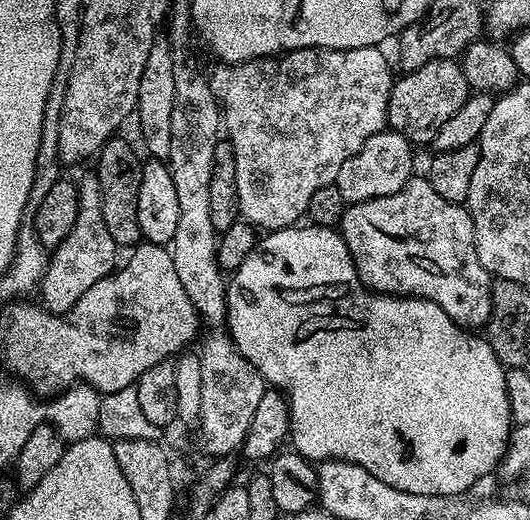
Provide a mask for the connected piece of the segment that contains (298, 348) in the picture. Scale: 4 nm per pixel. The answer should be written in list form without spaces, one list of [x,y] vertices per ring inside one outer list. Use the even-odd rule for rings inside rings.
[[[302,223],[297,227],[275,229],[267,232],[259,240],[258,244],[254,246],[253,251],[248,255],[248,259],[244,259],[244,263],[240,263],[240,267],[233,270],[232,276],[229,278],[226,287],[226,319],[224,325],[229,332],[230,338],[236,343],[240,355],[244,355],[244,359],[251,361],[256,367],[256,371],[260,371],[260,375],[266,380],[267,386],[282,390],[286,402],[290,405],[289,440],[291,442],[294,441],[294,445],[292,445],[293,452],[299,453],[300,456],[305,457],[311,463],[321,463],[331,459],[351,461],[360,467],[364,467],[364,471],[372,471],[372,475],[376,475],[376,479],[380,479],[380,483],[388,483],[388,487],[396,487],[400,491],[408,491],[412,495],[458,497],[459,495],[466,495],[462,493],[468,492],[477,481],[484,480],[493,469],[495,472],[501,466],[502,458],[506,456],[506,449],[510,446],[510,435],[512,432],[510,408],[508,407],[508,391],[506,390],[506,369],[502,364],[502,360],[496,355],[496,351],[492,351],[489,341],[486,340],[485,336],[479,335],[474,331],[467,331],[463,326],[457,325],[439,305],[432,303],[428,299],[423,297],[396,297],[388,293],[376,293],[367,289],[366,284],[362,282],[360,275],[356,271],[352,255],[348,251],[341,232],[337,228],[313,223]]]

